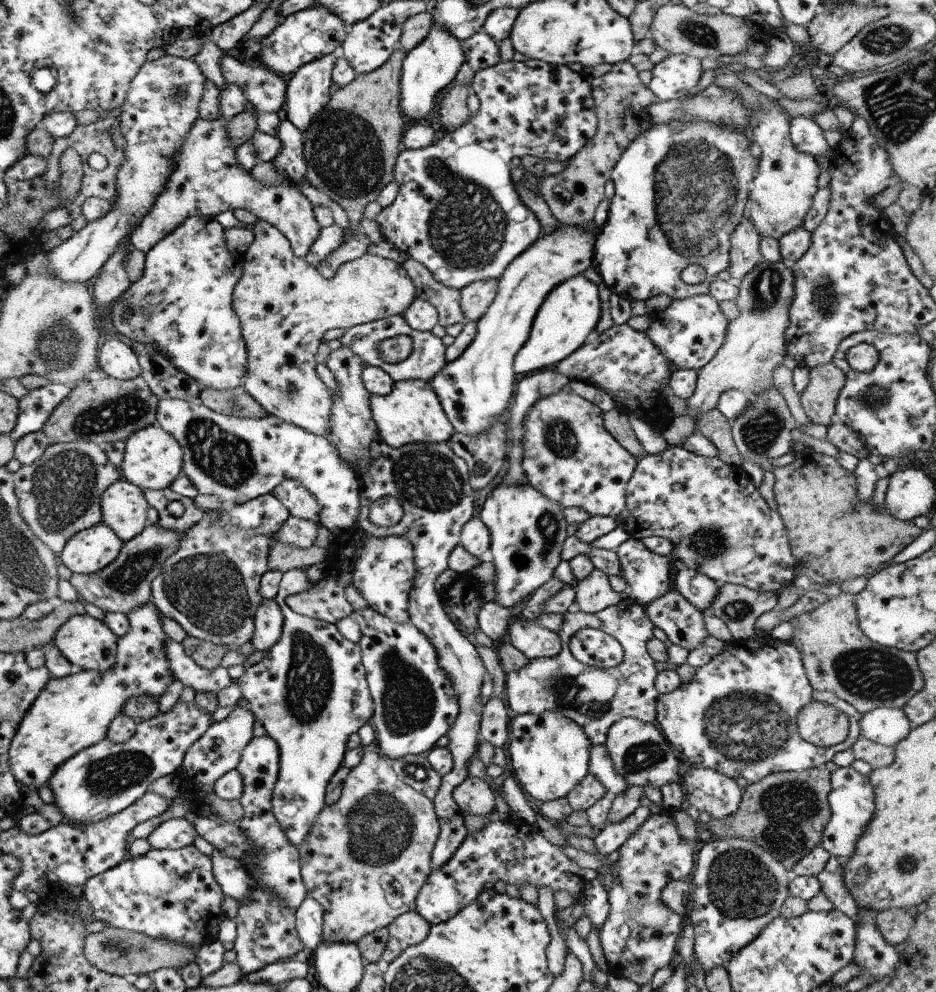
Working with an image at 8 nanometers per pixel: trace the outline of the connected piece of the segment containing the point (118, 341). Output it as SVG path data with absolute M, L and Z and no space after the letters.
M104 337L97 364L109 377L128 380L141 374L142 369L131 344L123 338Z

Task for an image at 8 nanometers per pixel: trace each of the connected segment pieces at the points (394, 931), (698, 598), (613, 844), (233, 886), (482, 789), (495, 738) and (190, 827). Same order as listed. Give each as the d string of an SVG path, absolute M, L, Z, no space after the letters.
M416 910L405 912L387 926L390 937L396 937L407 948L421 943L429 934L430 923Z
M679 568L675 576L676 590L680 591L702 614L706 614L720 590L720 586L709 576L694 569Z
M640 806L624 820L606 824L593 840L598 852L608 856L614 850L618 850L650 815L650 809Z
M218 849L213 850L211 861L213 877L220 885L223 894L232 896L240 904L249 895L250 888L250 876L244 866L223 855Z
M466 777L466 780L454 789L453 797L456 804L468 815L490 816L495 810L496 796L490 785L478 777Z
M492 696L484 702L478 733L479 742L489 742L495 749L506 748L508 741L508 709L502 699Z
M184 816L164 821L146 839L151 849L181 849L193 845L197 835L194 825Z

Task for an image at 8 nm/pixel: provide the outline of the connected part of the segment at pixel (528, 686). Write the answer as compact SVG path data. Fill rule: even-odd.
M627 597L599 613L566 612L562 628L557 632L561 638L560 654L532 659L520 670L505 676L508 706L519 715L558 711L581 726L594 746L606 742L609 728L621 718L634 717L654 724L656 701L660 696L655 687L658 672L654 667L655 660L652 660L647 649L647 642L654 638L654 627L650 617L645 614L644 607ZM586 627L602 629L620 641L624 648L624 658L620 664L599 669L582 664L573 657L569 642L580 629Z

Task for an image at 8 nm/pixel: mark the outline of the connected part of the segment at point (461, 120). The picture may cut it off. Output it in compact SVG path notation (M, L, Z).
M455 85L445 93L439 104L440 122L443 130L454 130L470 120L471 112L467 105L467 98L472 92L470 85Z

